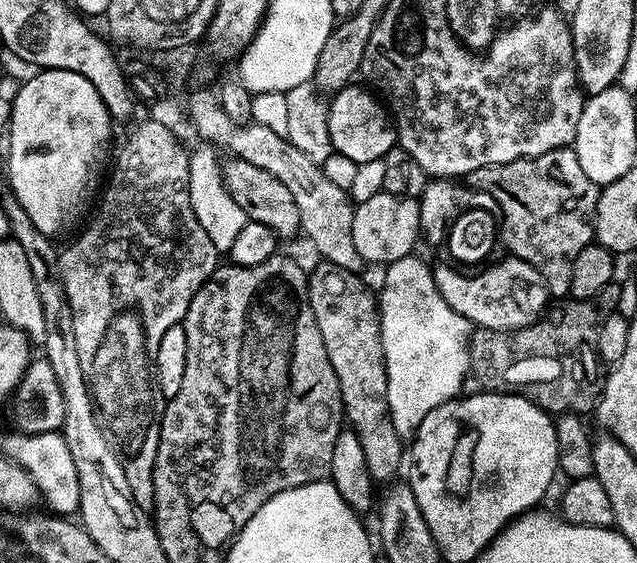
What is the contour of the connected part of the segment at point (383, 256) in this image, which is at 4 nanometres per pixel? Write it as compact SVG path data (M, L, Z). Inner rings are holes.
M385 191L372 195L372 199L364 199L357 202L354 207L352 219L352 243L356 243L356 251L362 256L363 262L375 261L379 267L385 267L391 261L404 259L415 252L414 244L422 233L422 220L420 219L420 207L413 197L397 197Z

